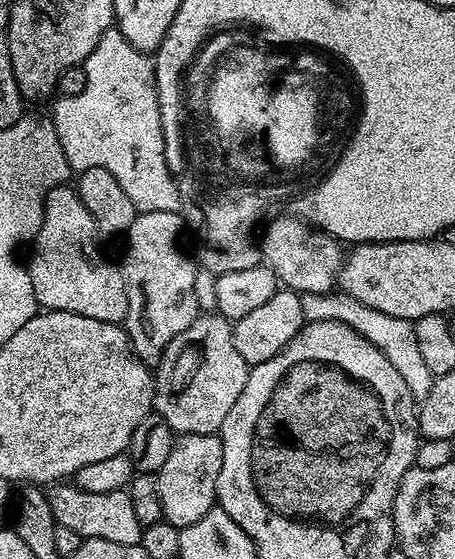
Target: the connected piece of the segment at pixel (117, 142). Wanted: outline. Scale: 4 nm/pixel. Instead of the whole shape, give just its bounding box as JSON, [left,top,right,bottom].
[52,28,182,214]

